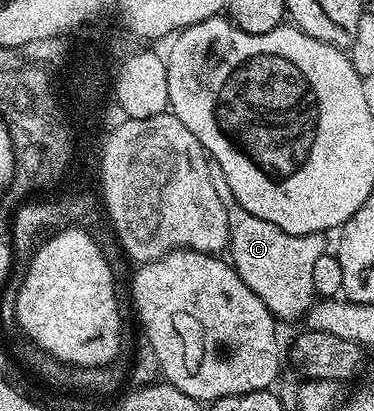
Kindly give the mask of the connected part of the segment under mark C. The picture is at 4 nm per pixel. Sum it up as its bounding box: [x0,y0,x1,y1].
[228,204,326,319]

